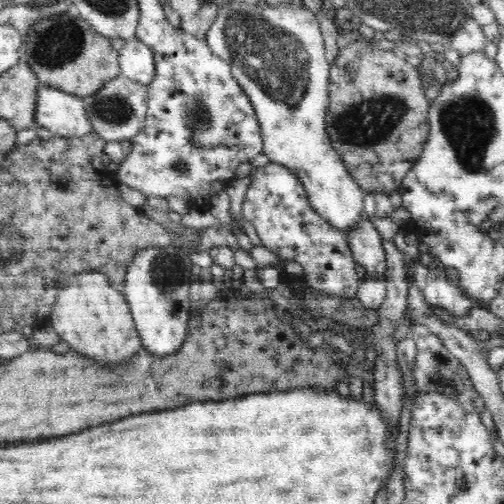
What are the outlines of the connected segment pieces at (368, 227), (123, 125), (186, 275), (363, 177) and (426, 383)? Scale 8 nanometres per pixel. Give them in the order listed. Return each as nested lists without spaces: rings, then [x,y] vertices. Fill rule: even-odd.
[[[362,214],[362,220],[348,230],[346,240],[356,262],[374,274],[374,278],[385,276],[387,256],[382,246],[383,238],[368,215]]]
[[[120,73],[103,88],[98,89],[93,96],[84,97],[86,113],[92,121],[92,130],[104,140],[117,141],[131,139],[145,126],[148,108],[147,86],[129,80],[124,73]]]
[[[168,245],[141,249],[126,270],[123,294],[133,316],[143,348],[150,354],[170,356],[180,350],[188,334],[192,298],[190,286],[197,268],[180,247]]]
[[[368,40],[352,41],[339,50],[337,60],[331,66],[328,92],[330,101],[326,113],[327,133],[335,152],[364,194],[378,191],[389,195],[391,191],[398,190],[405,174],[422,154],[429,133],[429,100],[422,87],[422,77],[416,67],[397,58],[390,51],[372,46]]]
[[[429,334],[416,340],[417,355],[411,368],[418,391],[438,392],[458,402],[466,412],[479,414],[484,411],[485,402],[474,388],[466,367],[446,348],[442,339],[435,334]]]

